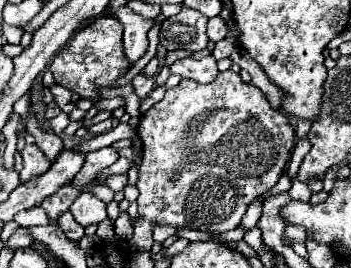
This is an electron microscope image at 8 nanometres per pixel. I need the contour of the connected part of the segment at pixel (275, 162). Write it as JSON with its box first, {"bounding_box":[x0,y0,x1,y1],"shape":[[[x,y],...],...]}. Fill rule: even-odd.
{"bounding_box":[133,71,295,251],"shape":[[[235,71],[219,73],[217,81],[205,87],[191,79],[183,79],[177,87],[167,89],[165,97],[141,115],[137,135],[143,141],[143,163],[139,165],[137,181],[141,193],[137,199],[139,219],[133,224],[133,243],[139,251],[151,251],[151,225],[171,225],[175,229],[187,227],[205,233],[235,229],[249,203],[279,181],[295,145],[295,129],[287,115],[273,109],[267,97],[255,85],[243,83]]]}

